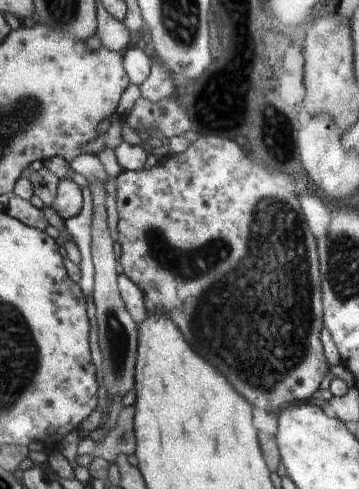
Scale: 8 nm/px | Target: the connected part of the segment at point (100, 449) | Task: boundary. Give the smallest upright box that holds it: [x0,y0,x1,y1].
[77,405,137,463]

